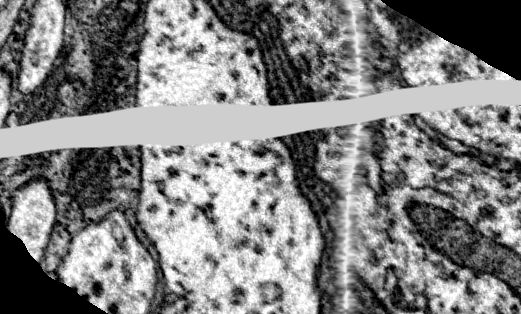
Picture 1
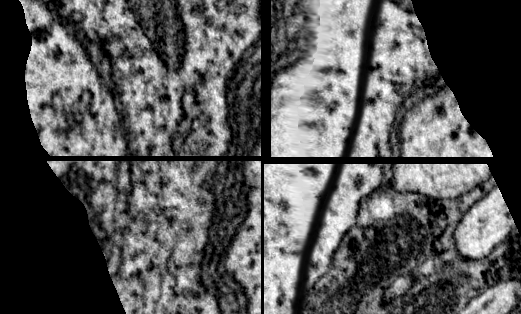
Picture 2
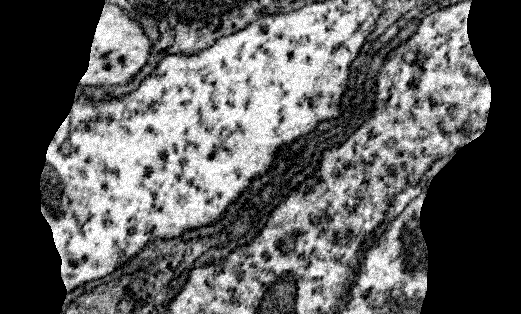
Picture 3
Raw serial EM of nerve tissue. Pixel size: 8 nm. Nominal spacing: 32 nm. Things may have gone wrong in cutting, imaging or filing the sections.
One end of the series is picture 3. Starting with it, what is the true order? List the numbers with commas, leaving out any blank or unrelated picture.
3, 2, 1

